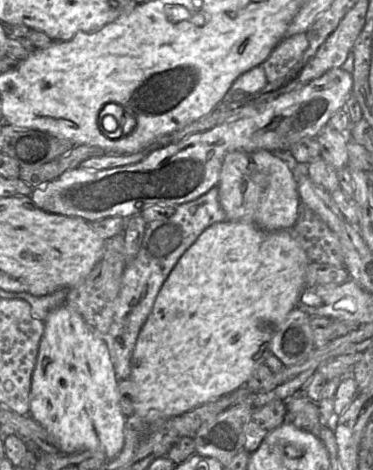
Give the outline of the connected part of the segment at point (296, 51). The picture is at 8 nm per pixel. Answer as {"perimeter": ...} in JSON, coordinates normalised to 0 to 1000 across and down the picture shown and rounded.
{"perimeter":[[[820,70],[761,79],[702,136],[716,174],[761,166],[799,136],[826,98]]]}

